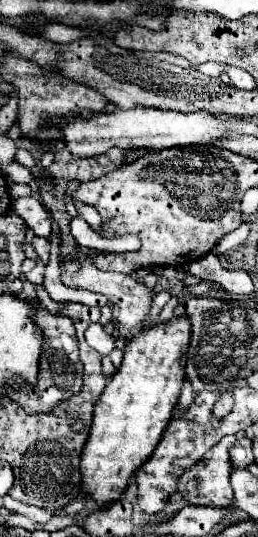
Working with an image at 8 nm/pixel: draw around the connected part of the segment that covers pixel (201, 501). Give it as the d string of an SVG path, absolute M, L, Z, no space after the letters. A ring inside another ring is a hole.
M224 437L216 443L192 469L178 479L178 493L190 505L228 507L232 505L232 487L228 487L228 475L232 471L228 449L236 437Z

